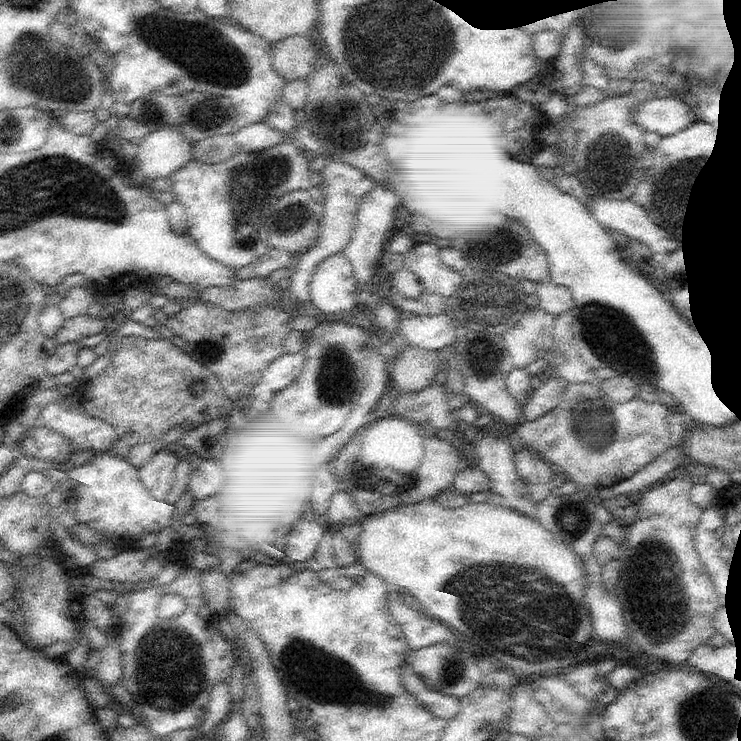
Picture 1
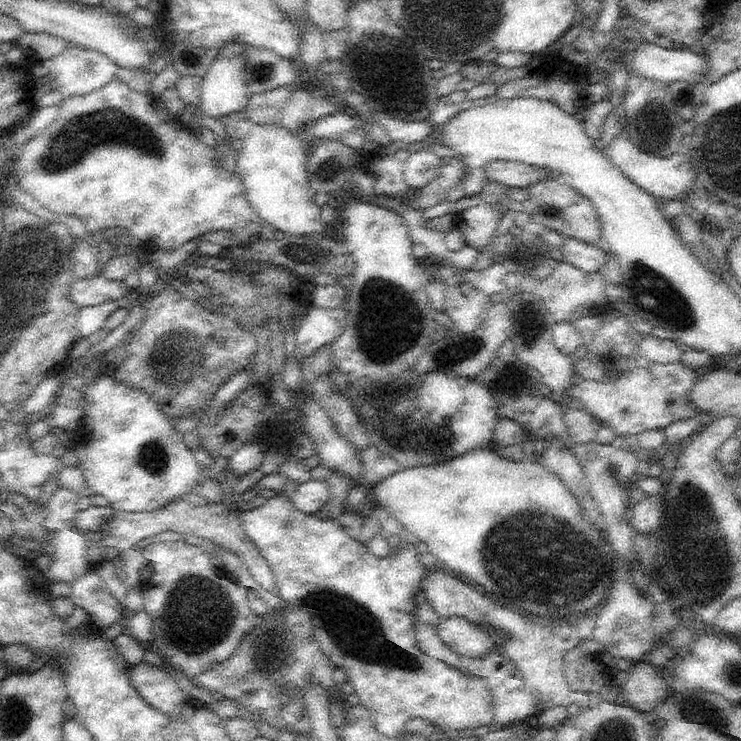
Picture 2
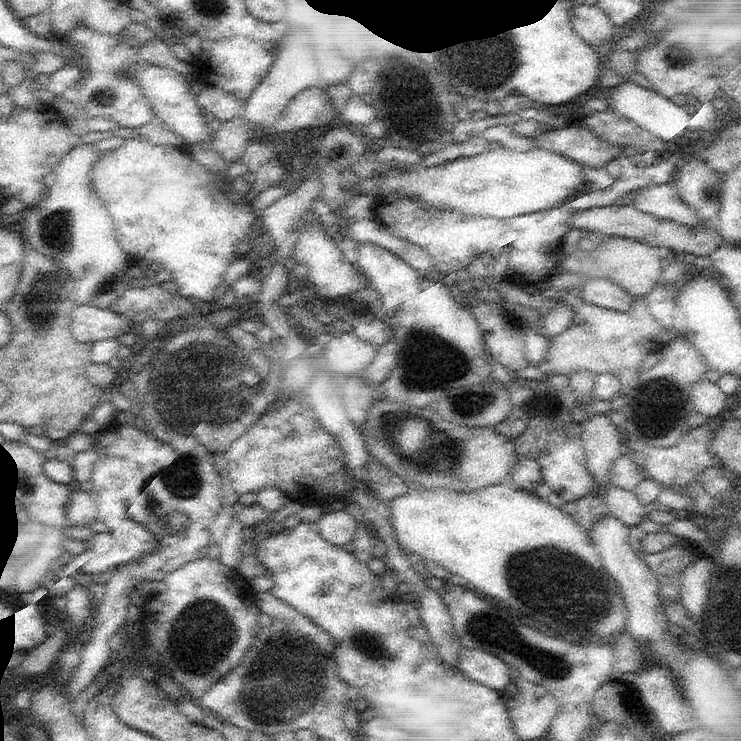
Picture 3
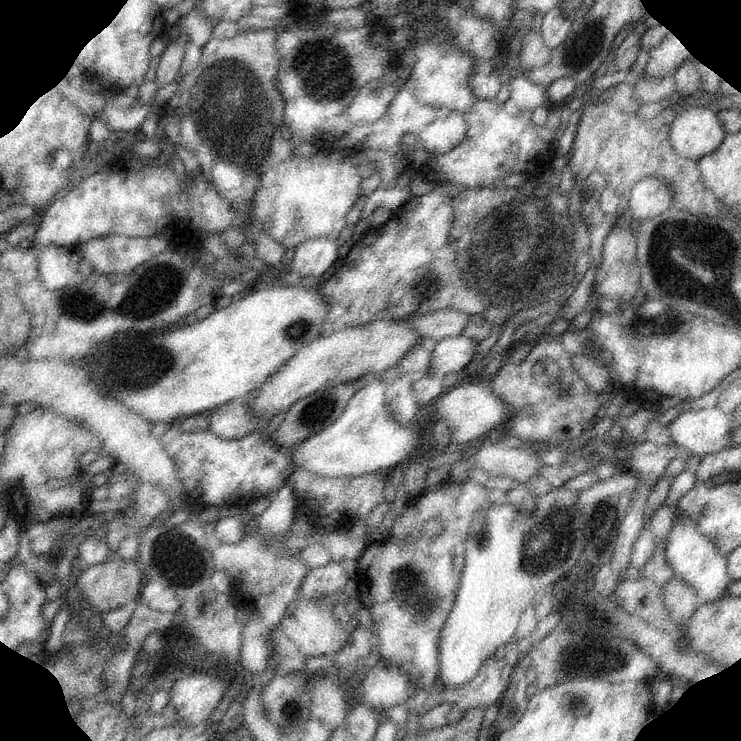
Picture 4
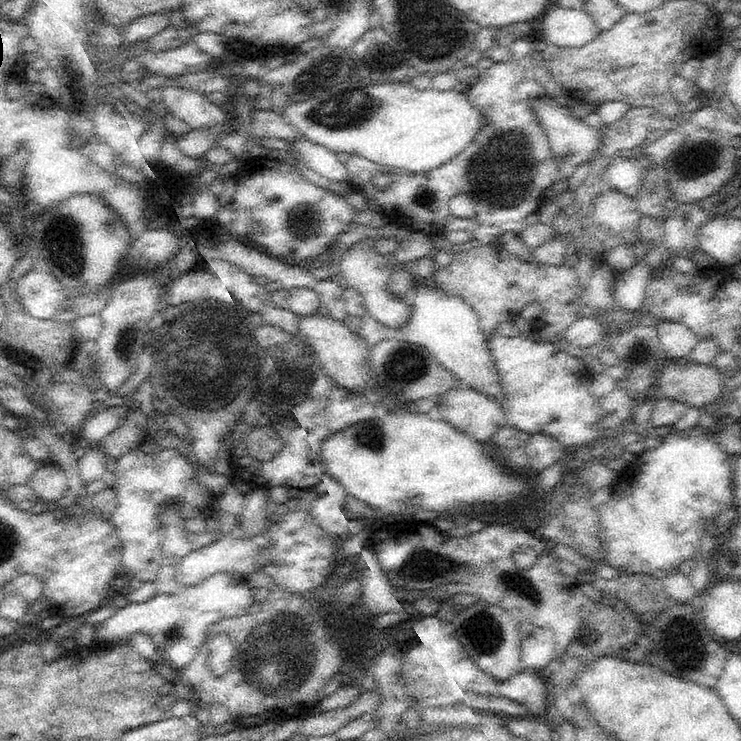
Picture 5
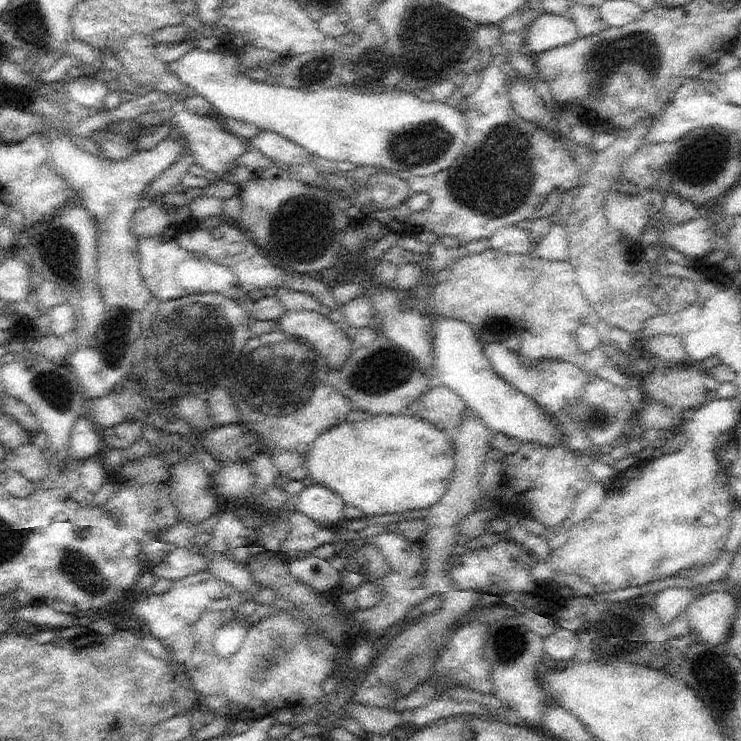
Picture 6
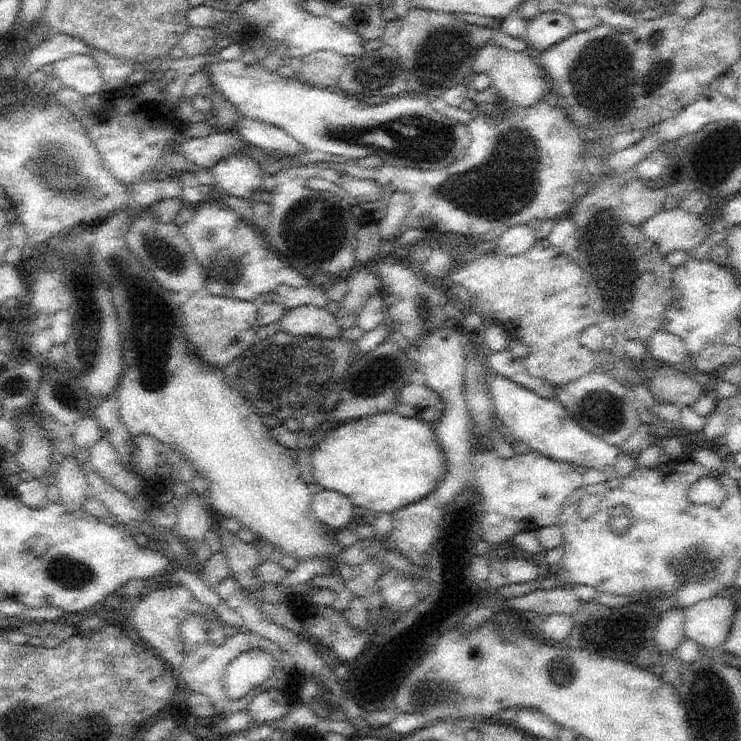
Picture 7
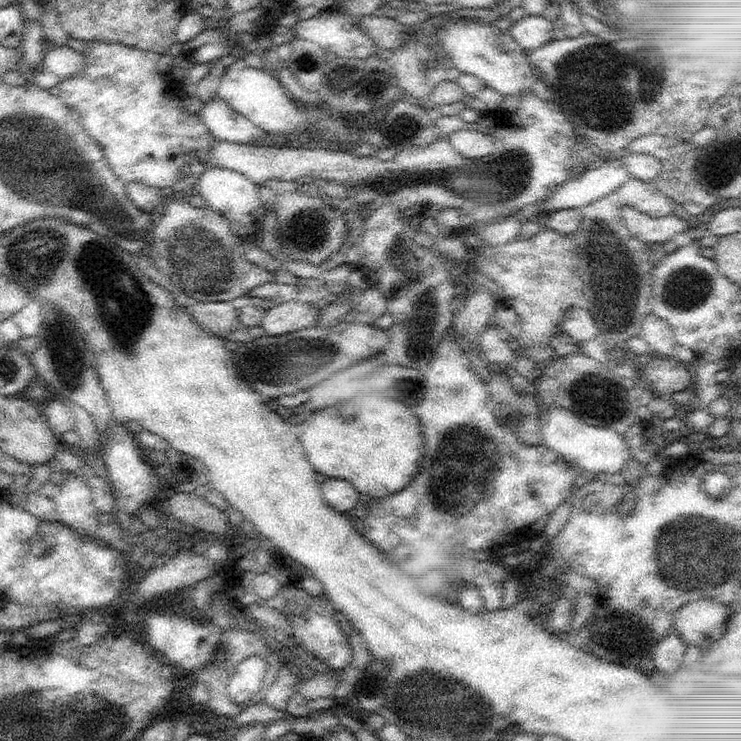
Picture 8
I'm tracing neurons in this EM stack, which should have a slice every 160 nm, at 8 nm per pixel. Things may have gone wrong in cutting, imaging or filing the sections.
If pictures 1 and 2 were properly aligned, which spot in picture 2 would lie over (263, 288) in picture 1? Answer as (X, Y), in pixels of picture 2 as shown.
(306, 244)

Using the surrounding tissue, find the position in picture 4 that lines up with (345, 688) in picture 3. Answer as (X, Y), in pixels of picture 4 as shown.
(188, 145)

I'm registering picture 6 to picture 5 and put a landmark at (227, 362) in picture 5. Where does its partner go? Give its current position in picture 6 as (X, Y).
(211, 351)

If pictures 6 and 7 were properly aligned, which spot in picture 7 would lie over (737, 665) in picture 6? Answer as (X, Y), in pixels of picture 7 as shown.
(726, 663)

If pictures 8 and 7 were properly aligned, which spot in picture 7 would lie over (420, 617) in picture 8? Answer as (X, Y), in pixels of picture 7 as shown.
(420, 609)

